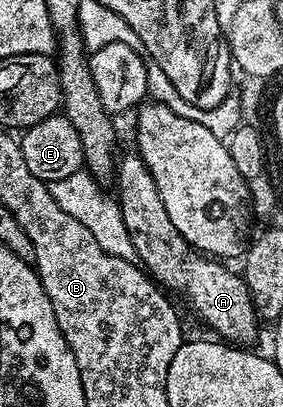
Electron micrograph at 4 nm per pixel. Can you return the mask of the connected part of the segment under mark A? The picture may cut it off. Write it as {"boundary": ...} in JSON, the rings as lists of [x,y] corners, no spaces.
{"boundary":[[[131,153],[117,160],[116,163],[116,198],[118,207],[124,217],[124,225],[132,237],[132,245],[136,245],[138,254],[138,263],[144,268],[147,275],[155,283],[161,285],[167,292],[175,291],[178,295],[186,298],[186,303],[215,331],[213,334],[219,340],[225,341],[231,345],[250,345],[258,335],[258,326],[260,320],[258,311],[254,307],[254,302],[250,296],[250,290],[246,284],[245,278],[237,270],[229,271],[225,262],[219,261],[214,257],[207,257],[199,253],[190,246],[190,243],[172,225],[172,217],[168,217],[168,209],[160,201],[160,189],[156,189],[156,180],[150,172],[150,164],[142,160],[141,155]]]}

